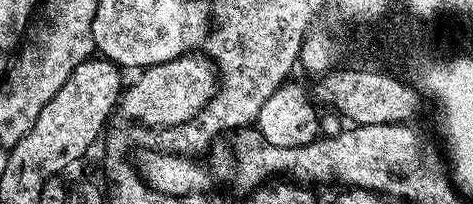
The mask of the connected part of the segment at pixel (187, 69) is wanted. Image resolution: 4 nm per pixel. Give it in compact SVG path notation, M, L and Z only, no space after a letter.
M184 54L176 60L154 64L152 68L142 69L136 76L139 77L128 88L126 85L122 93L121 110L123 108L127 116L140 116L140 121L160 130L189 123L217 89L216 69L201 54Z

